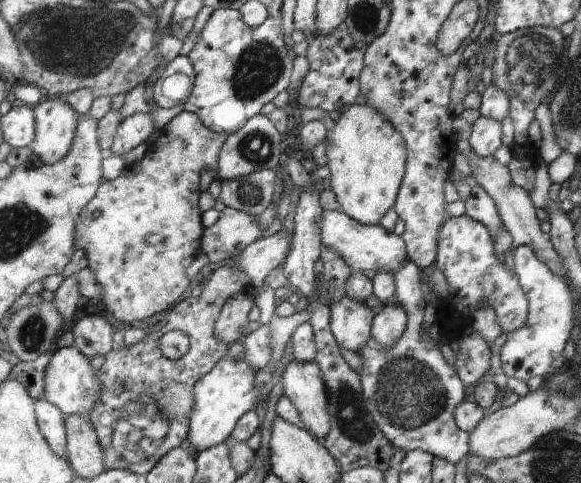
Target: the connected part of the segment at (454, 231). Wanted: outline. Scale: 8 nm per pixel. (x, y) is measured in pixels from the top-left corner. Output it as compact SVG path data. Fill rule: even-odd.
M464 215L452 217L443 226L437 266L444 272L450 284L450 294L441 300L438 318L442 322L443 334L450 340L459 339L468 331L464 324L472 321L480 307L496 307L503 330L511 333L528 323L529 300L521 288L515 272L510 272L496 256L496 244L491 230L480 221Z

